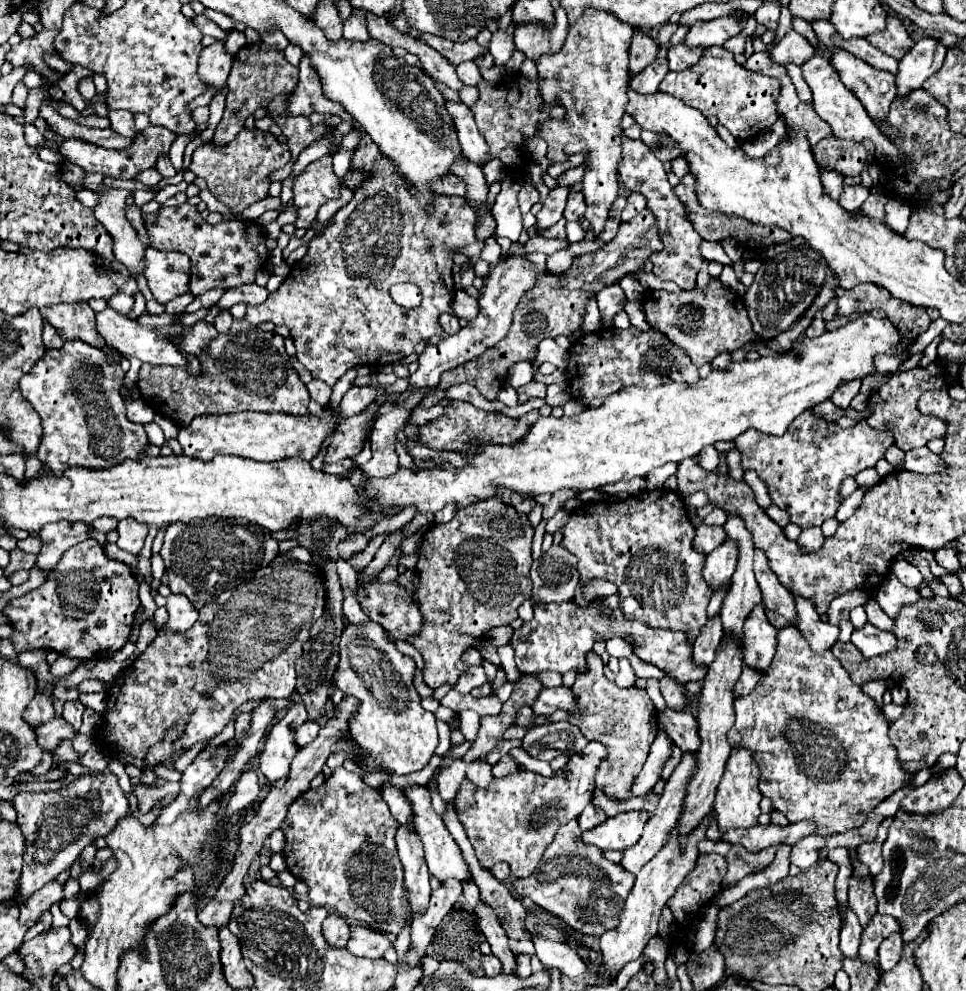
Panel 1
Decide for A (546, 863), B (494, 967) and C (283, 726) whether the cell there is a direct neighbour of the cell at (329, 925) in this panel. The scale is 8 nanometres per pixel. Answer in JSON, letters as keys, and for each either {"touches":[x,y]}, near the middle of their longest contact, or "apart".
{"A":"apart","B":"apart","C":"apart"}

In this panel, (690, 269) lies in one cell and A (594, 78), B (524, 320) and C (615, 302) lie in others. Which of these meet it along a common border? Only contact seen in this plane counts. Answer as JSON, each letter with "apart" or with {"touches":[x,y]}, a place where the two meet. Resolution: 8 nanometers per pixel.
{"A":{"touches":[621,157]},"B":{"touches":[658,232]},"C":"apart"}

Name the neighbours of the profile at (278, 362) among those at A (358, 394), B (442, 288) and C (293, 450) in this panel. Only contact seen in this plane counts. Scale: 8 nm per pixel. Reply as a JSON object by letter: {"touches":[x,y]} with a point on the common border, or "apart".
{"A":"apart","B":{"touches":[250,322]},"C":{"touches":[242,411]}}

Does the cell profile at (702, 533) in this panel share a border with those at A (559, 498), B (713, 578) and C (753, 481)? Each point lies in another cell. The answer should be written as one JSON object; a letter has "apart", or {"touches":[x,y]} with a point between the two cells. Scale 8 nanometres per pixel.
{"A":"apart","B":{"touches":[716,547]},"C":"apart"}

